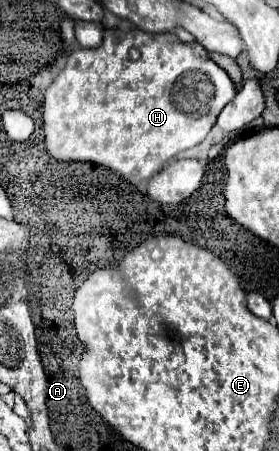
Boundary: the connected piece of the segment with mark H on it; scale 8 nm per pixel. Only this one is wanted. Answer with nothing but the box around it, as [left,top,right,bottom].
[43,29,235,183]

